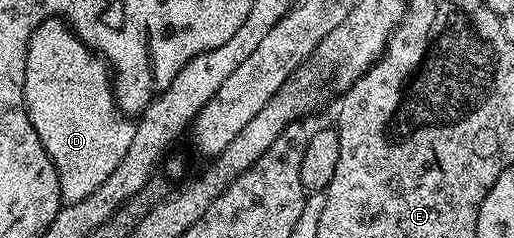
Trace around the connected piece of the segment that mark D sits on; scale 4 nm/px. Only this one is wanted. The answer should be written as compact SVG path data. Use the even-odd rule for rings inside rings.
M62 18L47 19L39 24L31 35L27 46L23 104L27 107L27 116L45 153L57 169L59 197L64 204L83 201L85 197L89 197L89 193L105 185L105 177L109 177L109 173L113 173L113 169L121 165L125 153L129 153L136 120L124 115L119 108L113 75L108 64L83 42Z

